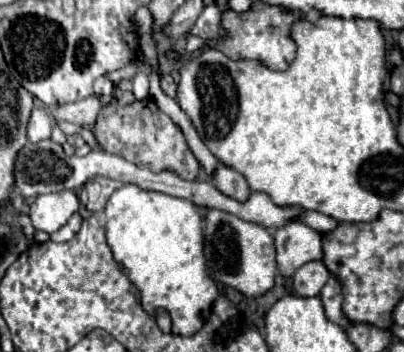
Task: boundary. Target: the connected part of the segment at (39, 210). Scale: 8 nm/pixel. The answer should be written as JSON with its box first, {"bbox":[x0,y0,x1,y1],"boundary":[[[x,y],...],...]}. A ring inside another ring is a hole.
{"bbox":[28,190,80,234],"boundary":[[[62,190],[62,192],[38,196],[32,202],[28,216],[36,230],[44,230],[52,234],[60,226],[64,226],[74,212],[78,212],[78,206],[80,206],[78,196],[72,190]]]}

